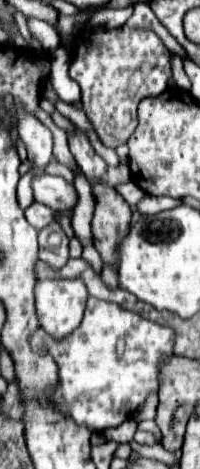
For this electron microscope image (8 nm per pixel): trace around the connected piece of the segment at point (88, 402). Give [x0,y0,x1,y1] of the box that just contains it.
[30,297,174,433]

